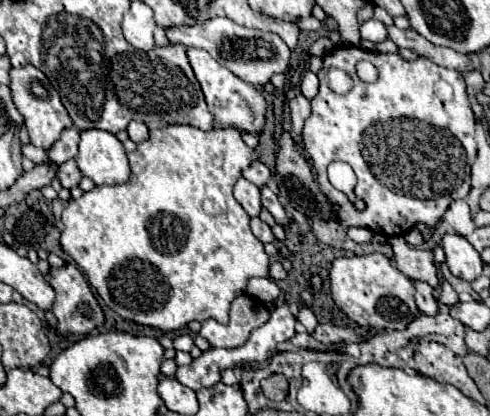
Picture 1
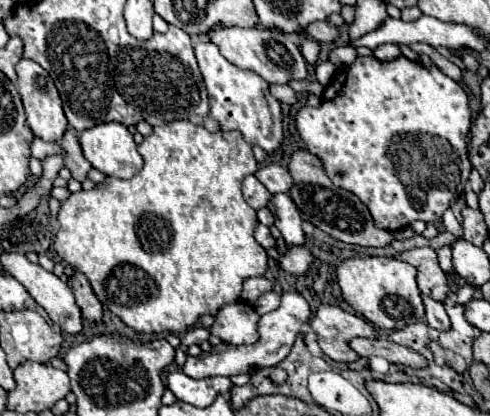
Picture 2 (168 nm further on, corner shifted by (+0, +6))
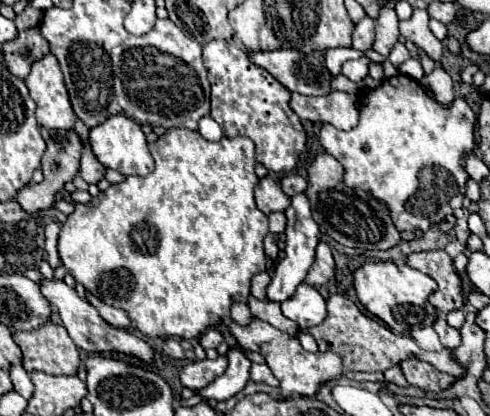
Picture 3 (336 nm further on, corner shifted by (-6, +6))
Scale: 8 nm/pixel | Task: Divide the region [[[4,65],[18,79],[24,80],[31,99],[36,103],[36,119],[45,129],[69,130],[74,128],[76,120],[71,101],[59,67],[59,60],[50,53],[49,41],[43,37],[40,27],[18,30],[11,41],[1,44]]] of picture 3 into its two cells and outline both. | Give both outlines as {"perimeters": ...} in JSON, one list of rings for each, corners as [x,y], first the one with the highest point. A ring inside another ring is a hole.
{"perimeters":[[[[40,27],[18,30],[11,41],[1,44],[4,65],[18,79],[24,80],[31,66],[50,53],[49,41],[43,37]]],[[[49,53],[33,63],[24,83],[36,103],[36,119],[40,127],[55,130],[74,128],[76,116],[55,55]]]]}

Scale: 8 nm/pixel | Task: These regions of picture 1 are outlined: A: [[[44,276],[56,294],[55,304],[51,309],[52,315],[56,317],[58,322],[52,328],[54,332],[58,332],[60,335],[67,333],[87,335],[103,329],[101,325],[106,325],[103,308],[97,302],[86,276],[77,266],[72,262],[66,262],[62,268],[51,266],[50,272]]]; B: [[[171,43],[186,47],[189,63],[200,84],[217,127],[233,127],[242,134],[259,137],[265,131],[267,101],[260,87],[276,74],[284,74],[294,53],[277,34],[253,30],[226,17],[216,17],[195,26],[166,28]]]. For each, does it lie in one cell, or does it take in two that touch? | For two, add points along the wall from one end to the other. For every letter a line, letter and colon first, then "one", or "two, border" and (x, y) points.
A: one
B: two, border (186, 48), (190, 46), (204, 48), (234, 74), (259, 87)

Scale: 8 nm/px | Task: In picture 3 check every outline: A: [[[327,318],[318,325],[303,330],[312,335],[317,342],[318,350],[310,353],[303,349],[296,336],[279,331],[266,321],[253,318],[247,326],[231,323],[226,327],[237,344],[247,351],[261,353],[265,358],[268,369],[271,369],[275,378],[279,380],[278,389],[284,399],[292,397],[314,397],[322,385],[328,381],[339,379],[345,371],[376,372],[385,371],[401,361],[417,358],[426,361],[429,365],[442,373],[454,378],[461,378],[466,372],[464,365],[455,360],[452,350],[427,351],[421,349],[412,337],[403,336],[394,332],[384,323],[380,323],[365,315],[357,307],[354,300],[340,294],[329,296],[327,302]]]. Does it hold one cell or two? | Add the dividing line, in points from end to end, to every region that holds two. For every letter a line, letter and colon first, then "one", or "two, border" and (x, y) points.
A: two, border (318, 350), (336, 352), (345, 370)

